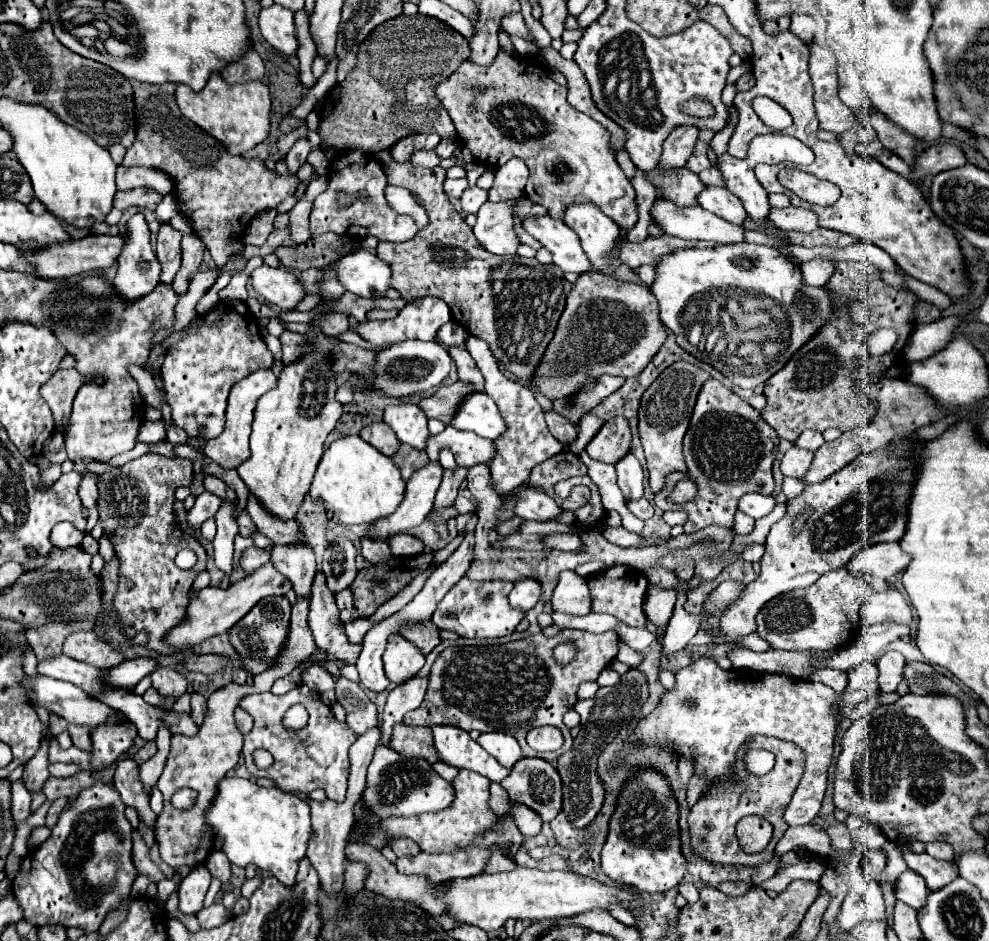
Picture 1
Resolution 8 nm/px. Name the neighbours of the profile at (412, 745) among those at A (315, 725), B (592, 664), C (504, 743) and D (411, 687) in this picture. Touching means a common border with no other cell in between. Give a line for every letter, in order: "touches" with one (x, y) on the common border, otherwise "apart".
A: apart
B: touches (415, 725)
C: apart
D: touches (392, 731)

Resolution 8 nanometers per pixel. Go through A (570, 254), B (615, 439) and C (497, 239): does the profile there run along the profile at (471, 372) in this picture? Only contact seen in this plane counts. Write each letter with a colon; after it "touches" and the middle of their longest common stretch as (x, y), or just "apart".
A: apart
B: apart
C: apart

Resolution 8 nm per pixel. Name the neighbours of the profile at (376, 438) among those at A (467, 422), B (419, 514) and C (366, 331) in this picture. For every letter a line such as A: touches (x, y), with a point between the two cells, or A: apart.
A: apart
B: apart
C: apart

